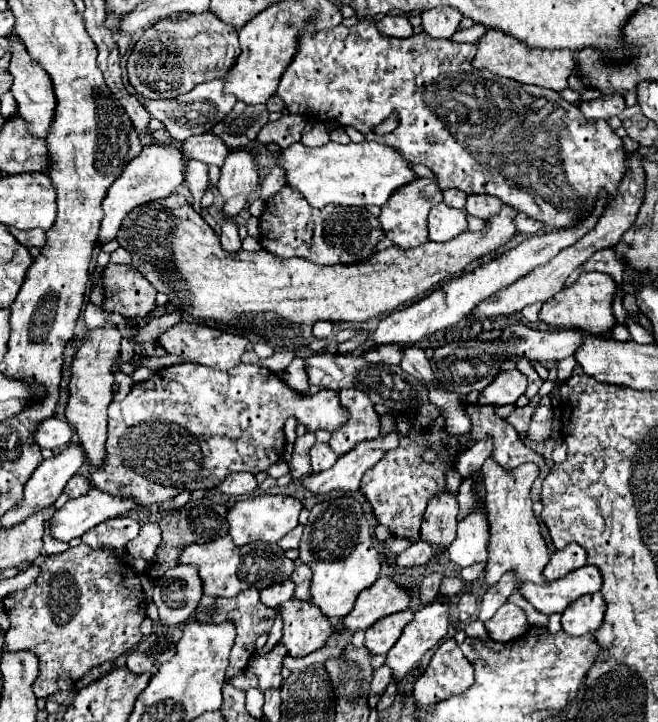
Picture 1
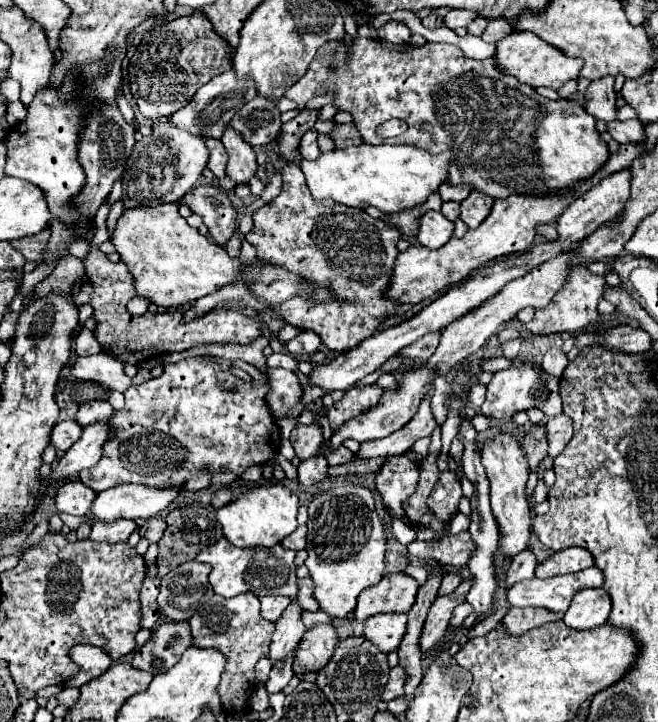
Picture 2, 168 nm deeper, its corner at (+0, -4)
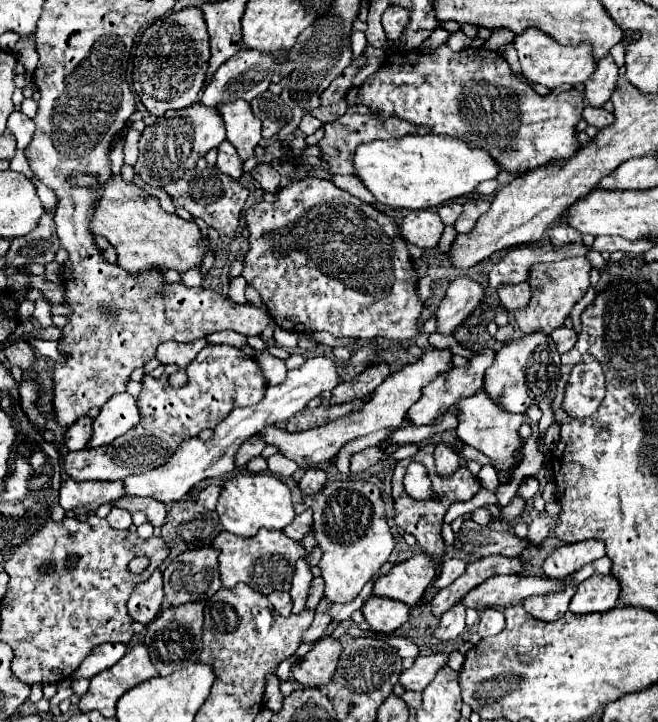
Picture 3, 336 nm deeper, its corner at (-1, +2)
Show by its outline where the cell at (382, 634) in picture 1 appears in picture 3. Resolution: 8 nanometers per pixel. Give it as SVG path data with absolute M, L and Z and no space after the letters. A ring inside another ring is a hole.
M369 597L365 605L361 607L365 621L373 631L379 633L391 633L399 629L407 617L409 617L409 605L393 601L393 599L381 599L381 597Z

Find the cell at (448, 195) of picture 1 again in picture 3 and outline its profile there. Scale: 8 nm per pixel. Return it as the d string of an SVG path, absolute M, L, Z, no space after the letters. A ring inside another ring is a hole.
M447 203L439 207L439 217L443 221L443 225L453 225L457 221L457 217L461 215L463 207L459 203Z

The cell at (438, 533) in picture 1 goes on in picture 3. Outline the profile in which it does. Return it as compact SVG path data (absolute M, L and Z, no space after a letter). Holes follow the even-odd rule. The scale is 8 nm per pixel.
M439 443L435 445L435 465L437 465L437 471L439 475L451 475L453 471L459 469L461 465L461 459L459 455L455 453L453 447L449 447L447 443Z

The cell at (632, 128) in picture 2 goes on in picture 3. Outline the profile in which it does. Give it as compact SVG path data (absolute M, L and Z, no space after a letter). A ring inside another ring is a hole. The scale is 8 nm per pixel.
M585 107L583 109L583 115L581 115L589 125L595 125L595 127L607 127L613 123L613 113L605 111L603 107Z

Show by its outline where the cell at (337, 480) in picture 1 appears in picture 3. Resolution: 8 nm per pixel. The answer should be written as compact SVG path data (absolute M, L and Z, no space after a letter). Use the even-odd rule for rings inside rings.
M481 349L477 351L471 359L467 367L453 367L453 371L445 371L443 375L437 375L427 387L423 387L423 395L419 399L419 403L415 403L409 411L409 423L411 425L431 425L439 411L445 411L447 407L455 405L457 401L475 395L477 391L483 389L483 373L489 365L493 365L495 361L495 351L493 349Z

